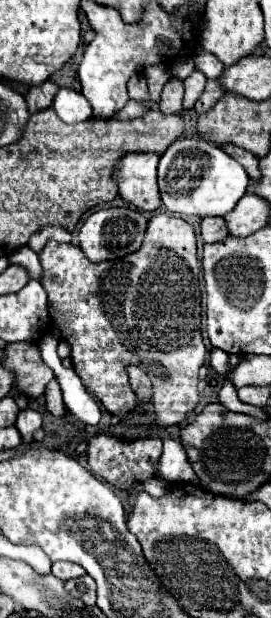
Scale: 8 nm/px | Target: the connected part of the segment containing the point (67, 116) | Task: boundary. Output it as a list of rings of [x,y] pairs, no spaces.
[[[61,88],[53,100],[53,110],[65,124],[77,124],[83,120],[89,120],[93,116],[89,102],[81,92]]]

